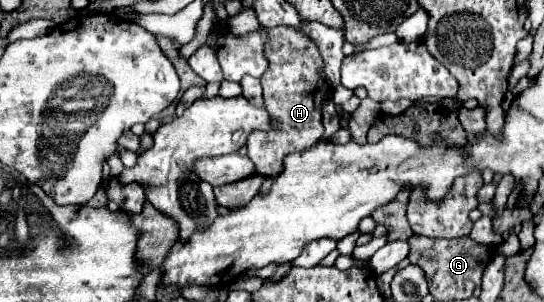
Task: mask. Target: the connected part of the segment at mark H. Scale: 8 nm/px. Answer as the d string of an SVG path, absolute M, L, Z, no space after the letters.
M280 25L280 27L272 27L268 33L270 33L270 39L266 43L266 57L268 57L270 65L264 71L264 75L260 77L260 81L262 81L262 89L264 89L264 105L268 107L274 125L270 131L254 131L248 137L248 157L256 165L258 173L274 177L280 173L282 159L286 155L296 153L296 151L304 151L304 149L312 147L316 141L320 141L320 137L324 133L322 131L322 103L332 99L334 89L320 75L322 67L324 67L324 59L322 59L318 47L312 43L312 39L306 37L304 31L296 31L292 27Z

